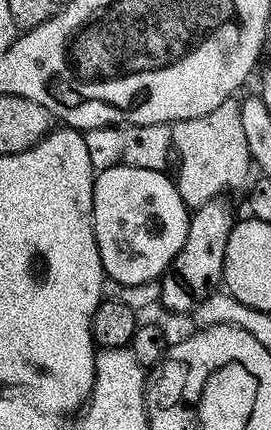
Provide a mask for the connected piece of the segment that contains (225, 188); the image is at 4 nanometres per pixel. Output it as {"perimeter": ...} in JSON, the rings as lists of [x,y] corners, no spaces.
{"perimeter":[[[231,96],[219,103],[215,111],[207,111],[207,115],[172,122],[173,145],[179,149],[179,163],[175,167],[177,190],[190,210],[198,209],[208,201],[224,198],[229,195],[225,193],[239,188],[241,184],[244,186],[250,180],[251,158],[240,110],[241,101]]]}

